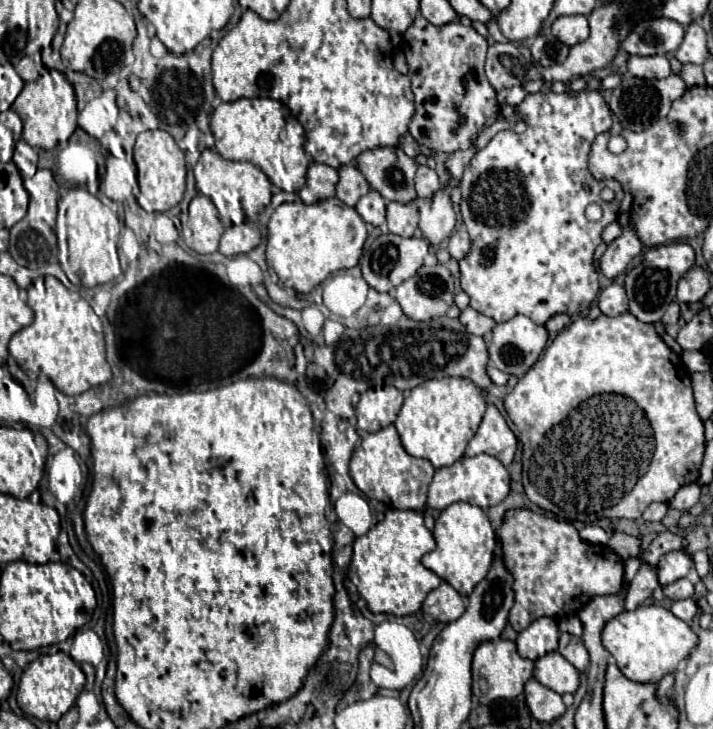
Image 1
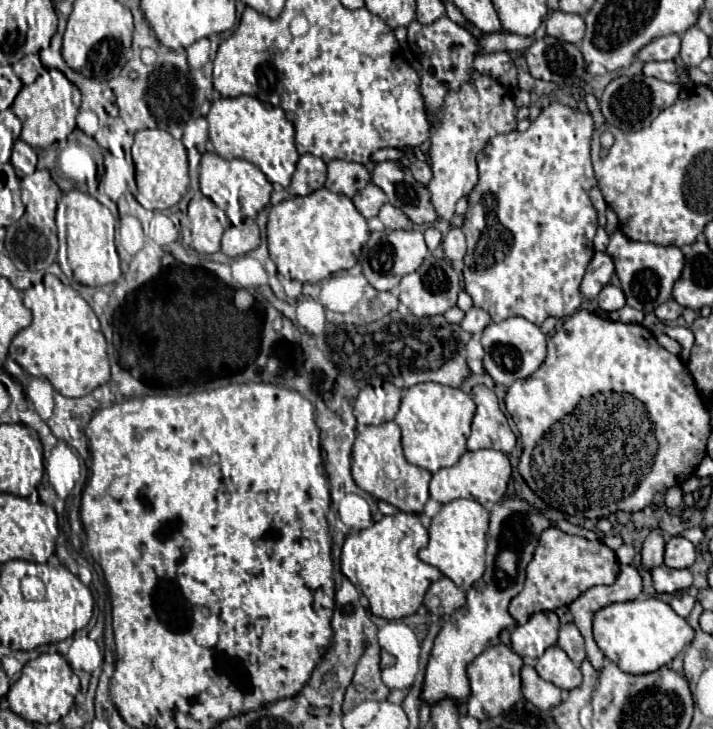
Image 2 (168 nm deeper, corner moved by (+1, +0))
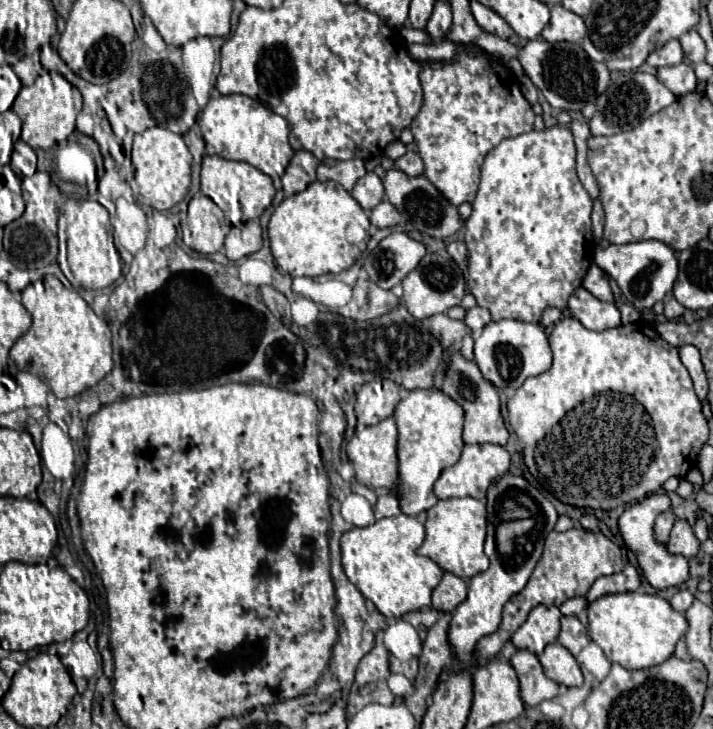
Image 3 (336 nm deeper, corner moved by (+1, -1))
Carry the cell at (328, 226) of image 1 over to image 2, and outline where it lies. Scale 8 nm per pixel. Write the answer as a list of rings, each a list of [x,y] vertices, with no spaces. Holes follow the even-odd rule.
[[[320,188],[308,196],[294,196],[272,206],[268,216],[268,250],[276,262],[278,272],[286,280],[298,280],[302,284],[314,284],[326,276],[350,270],[362,246],[368,242],[366,218],[356,210],[352,200],[344,194]]]

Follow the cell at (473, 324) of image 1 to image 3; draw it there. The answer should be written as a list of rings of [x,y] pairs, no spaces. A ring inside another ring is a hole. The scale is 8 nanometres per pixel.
[[[476,305],[474,309],[470,309],[470,311],[466,313],[466,319],[464,319],[464,323],[466,323],[474,333],[482,331],[484,325],[488,325],[490,321],[492,321],[490,311],[484,309],[484,307],[478,307],[478,305]]]

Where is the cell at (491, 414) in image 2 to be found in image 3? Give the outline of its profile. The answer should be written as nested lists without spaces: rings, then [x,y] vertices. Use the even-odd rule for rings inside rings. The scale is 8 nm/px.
[[[454,353],[450,357],[450,367],[446,371],[444,379],[444,393],[450,395],[454,401],[458,401],[466,413],[464,419],[464,443],[494,443],[494,445],[506,445],[508,443],[508,429],[504,425],[502,413],[500,413],[500,399],[498,391],[488,383],[482,375],[476,363],[466,361],[460,353]]]

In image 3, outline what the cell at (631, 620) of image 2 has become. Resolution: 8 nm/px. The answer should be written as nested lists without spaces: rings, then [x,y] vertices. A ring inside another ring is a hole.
[[[616,593],[616,595],[604,595],[588,605],[588,633],[596,645],[602,647],[604,655],[612,663],[620,663],[626,669],[644,669],[664,663],[664,659],[674,655],[676,643],[686,635],[688,621],[682,613],[674,611],[670,603],[658,595],[646,595],[646,593]]]

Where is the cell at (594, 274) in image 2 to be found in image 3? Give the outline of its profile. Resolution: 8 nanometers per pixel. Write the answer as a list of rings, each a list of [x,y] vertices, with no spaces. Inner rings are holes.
[[[578,287],[568,299],[568,309],[572,315],[588,329],[602,331],[620,325],[620,311],[616,305],[606,305],[596,299],[588,289]]]

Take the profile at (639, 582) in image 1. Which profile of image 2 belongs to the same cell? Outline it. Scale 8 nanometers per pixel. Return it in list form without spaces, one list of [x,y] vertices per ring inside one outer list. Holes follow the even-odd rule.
[[[662,528],[650,530],[650,534],[648,534],[648,538],[644,540],[644,546],[642,546],[642,564],[644,564],[644,568],[650,570],[650,568],[662,564],[664,546],[666,546],[666,538],[664,538]]]

